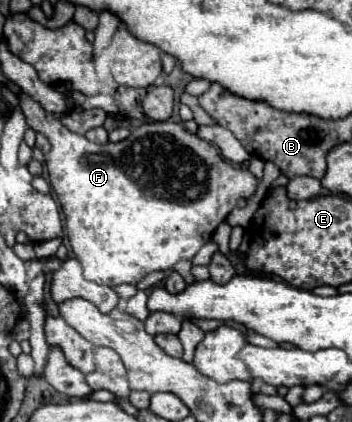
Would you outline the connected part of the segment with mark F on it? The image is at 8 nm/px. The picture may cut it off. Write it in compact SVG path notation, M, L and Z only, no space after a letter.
M20 92L18 100L26 124L50 140L52 150L46 154L50 186L60 200L72 252L80 260L86 280L96 284L110 288L124 282L138 284L154 270L166 272L172 270L178 260L190 260L212 238L216 226L236 208L238 198L248 198L256 190L258 182L244 166L230 166L220 158L216 146L190 134L178 122L146 122L134 128L122 142L94 144L62 126L60 120L48 114L28 94Z

